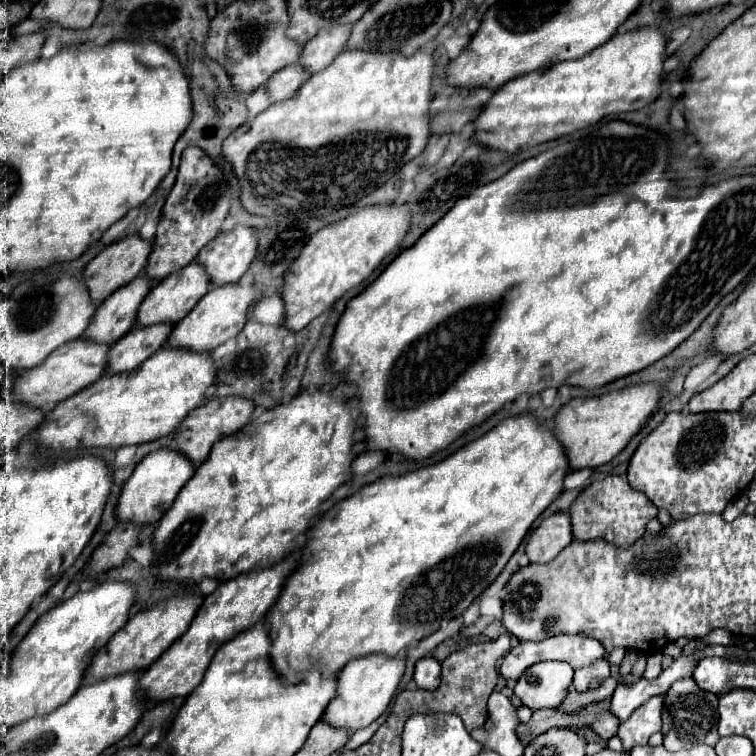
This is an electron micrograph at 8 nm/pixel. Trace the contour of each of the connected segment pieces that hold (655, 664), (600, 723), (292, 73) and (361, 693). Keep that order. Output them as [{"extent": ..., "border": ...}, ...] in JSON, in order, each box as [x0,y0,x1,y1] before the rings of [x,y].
[{"extent":[645,653,663,679],"border":[[[653,653],[653,655],[649,655],[649,659],[647,659],[647,669],[645,669],[645,679],[655,679],[663,669],[661,669],[661,653]]]},{"extent":[589,709,619,739],"border":[[[609,709],[607,711],[603,711],[603,713],[599,713],[597,717],[595,717],[595,721],[593,723],[589,723],[589,727],[601,737],[601,739],[611,739],[615,733],[617,733],[617,727],[619,727],[619,717],[615,717]]]},{"extent":[267,63,311,101],"border":[[[293,63],[287,65],[285,69],[277,71],[269,81],[267,81],[267,89],[273,97],[273,101],[283,101],[293,97],[293,93],[297,93],[297,89],[311,77],[311,73],[301,65],[301,63]]]},{"extent":[323,653,405,733],"border":[[[371,653],[359,659],[349,661],[339,671],[339,683],[335,699],[329,703],[327,713],[323,713],[325,721],[333,721],[333,725],[341,725],[351,733],[373,723],[391,703],[399,681],[405,673],[405,657],[385,657],[381,653]]]}]

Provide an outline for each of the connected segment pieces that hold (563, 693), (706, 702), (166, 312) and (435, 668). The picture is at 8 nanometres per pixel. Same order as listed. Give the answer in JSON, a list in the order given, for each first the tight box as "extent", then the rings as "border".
[{"extent":[515,661,573,709],"border":[[[539,661],[531,665],[517,681],[515,695],[529,709],[559,707],[569,693],[573,667],[563,661]]]},{"extent":[661,677,719,751],"border":[[[689,677],[689,679],[675,681],[663,697],[665,697],[665,705],[663,705],[663,729],[661,729],[661,733],[665,737],[663,745],[667,751],[691,749],[693,745],[699,745],[699,743],[715,745],[719,741],[717,695],[699,689],[697,683]]]},{"extent":[137,261,211,325],"border":[[[197,261],[189,263],[187,267],[165,277],[161,283],[157,283],[149,291],[149,297],[145,297],[145,301],[141,303],[141,313],[137,317],[137,325],[153,325],[153,323],[161,323],[161,321],[179,323],[183,317],[189,315],[189,311],[197,305],[197,301],[209,291],[209,287],[211,287],[211,279],[209,279],[207,269]]]},{"extent":[415,657,441,691],"border":[[[433,657],[419,659],[415,665],[415,683],[419,689],[425,691],[435,691],[439,687],[439,675],[441,675],[441,665]]]}]

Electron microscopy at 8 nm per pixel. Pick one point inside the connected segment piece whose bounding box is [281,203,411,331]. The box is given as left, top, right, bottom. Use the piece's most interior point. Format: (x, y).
(340, 257)

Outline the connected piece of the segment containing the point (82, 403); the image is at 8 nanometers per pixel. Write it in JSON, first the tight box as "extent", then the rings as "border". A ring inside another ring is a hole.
{"extent":[35,345,217,449],"border":[[[163,345],[133,371],[103,375],[93,385],[55,405],[35,441],[43,449],[75,447],[125,447],[141,445],[173,433],[185,417],[207,401],[207,391],[217,383],[217,363],[209,351],[191,351]]]}

